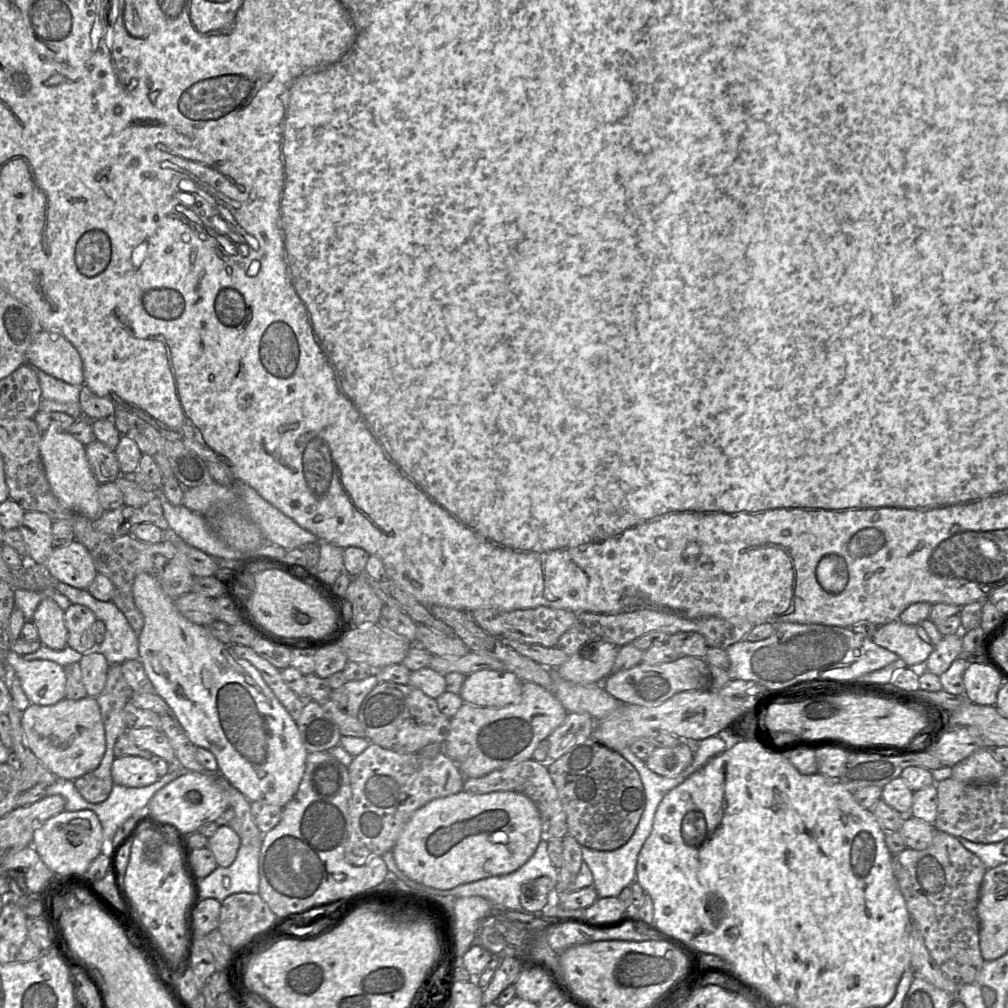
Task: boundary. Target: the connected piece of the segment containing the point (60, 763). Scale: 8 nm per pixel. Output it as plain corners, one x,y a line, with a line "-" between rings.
66,698
54,705
30,704
21,713
26,742
37,759
56,777
72,780
93,771
105,752
105,731
95,698
77,701

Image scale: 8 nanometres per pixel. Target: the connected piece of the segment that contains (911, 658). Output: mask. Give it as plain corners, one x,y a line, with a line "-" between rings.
930,619
916,624
895,620
879,626
871,640
897,654
909,668
920,669
943,637

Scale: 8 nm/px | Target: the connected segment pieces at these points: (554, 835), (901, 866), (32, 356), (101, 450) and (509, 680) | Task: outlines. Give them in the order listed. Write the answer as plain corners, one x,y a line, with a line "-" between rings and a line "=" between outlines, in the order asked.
532,758
495,770
478,778
466,778
463,790
468,794
487,794
495,791
512,791
526,795
537,806
541,818
541,840
563,838
568,834
567,818
563,810
558,792
549,775
547,762
540,763
=
937,830
928,848
906,848
893,855
892,869
913,926
922,934
936,965
957,986
973,983
984,964
979,946
977,904
987,868
957,837
=
42,330
27,350
27,362
68,384
84,385
83,362
78,350
57,332
=
95,439
85,446
86,457
99,484
115,482
121,475
115,451
=
479,670
465,676
459,696
464,703
503,707
521,700
522,681
509,671

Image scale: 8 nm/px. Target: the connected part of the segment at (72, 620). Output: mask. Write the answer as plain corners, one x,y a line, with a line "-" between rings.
72,604
64,611
67,627
67,645
81,654
97,648
93,625
97,620
91,609
84,605

